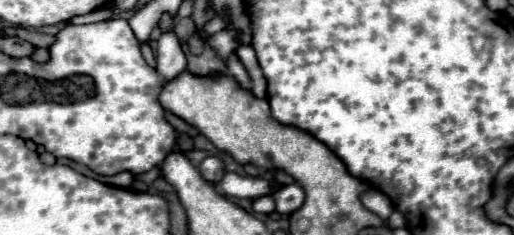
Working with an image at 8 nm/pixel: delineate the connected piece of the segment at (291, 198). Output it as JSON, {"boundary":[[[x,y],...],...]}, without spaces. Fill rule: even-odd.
{"boundary":[[[298,183],[280,187],[274,193],[274,203],[276,203],[276,211],[278,213],[290,215],[290,213],[298,211],[304,205],[304,189]]]}

